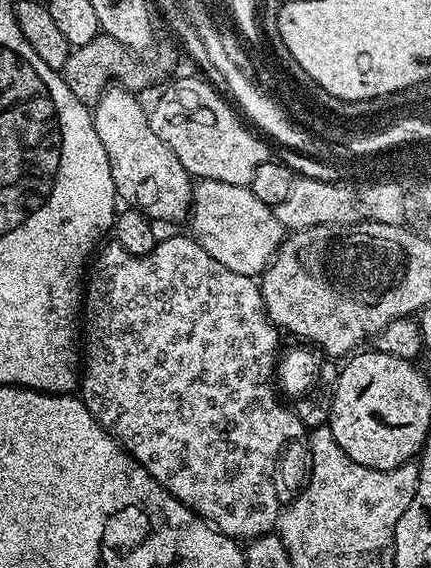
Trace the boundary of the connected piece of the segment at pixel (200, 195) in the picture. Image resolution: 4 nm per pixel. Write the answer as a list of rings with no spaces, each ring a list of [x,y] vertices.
[[[204,178],[194,183],[189,194],[190,222],[190,237],[205,248],[217,264],[225,264],[229,272],[250,278],[262,275],[285,237],[283,225],[281,220],[277,220],[274,209],[261,204],[261,200],[253,196],[250,186],[225,184],[221,180]]]

